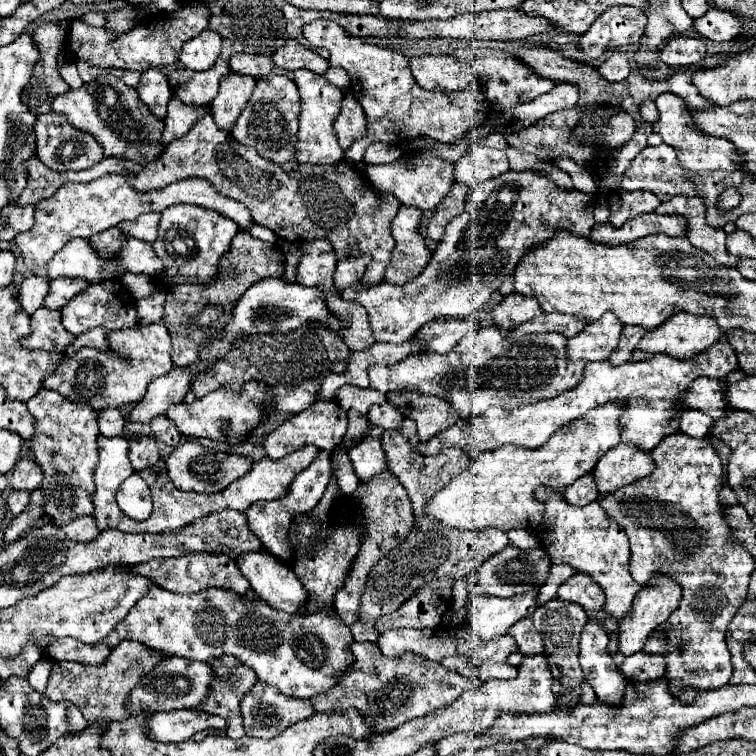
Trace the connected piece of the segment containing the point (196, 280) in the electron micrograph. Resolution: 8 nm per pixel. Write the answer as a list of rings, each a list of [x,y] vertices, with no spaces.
[[[194,204],[172,206],[160,214],[154,252],[162,258],[166,276],[172,284],[206,284],[216,276],[220,256],[228,250],[228,244],[238,234],[238,230],[240,228],[236,222],[220,216],[214,210]]]

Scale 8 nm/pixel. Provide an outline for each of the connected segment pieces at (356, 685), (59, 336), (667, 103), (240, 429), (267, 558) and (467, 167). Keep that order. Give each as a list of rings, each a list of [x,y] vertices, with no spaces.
[[[352,642],[350,650],[356,658],[354,666],[338,680],[334,688],[314,696],[312,706],[316,712],[356,708],[360,714],[368,716],[372,724],[376,724],[376,732],[388,732],[412,718],[426,716],[480,684],[478,680],[468,680],[458,672],[446,670],[440,662],[432,662],[412,652],[398,658],[386,658],[372,642]]]
[[[38,308],[30,316],[30,324],[32,324],[32,334],[26,336],[26,340],[22,340],[26,348],[36,348],[36,350],[40,348],[46,352],[64,354],[68,344],[74,340],[74,336],[68,334],[68,330],[62,324],[60,310]]]
[[[660,94],[656,98],[656,108],[660,112],[656,124],[652,124],[654,132],[658,132],[662,136],[662,140],[666,144],[670,144],[672,148],[680,150],[680,162],[684,168],[690,170],[740,170],[742,162],[740,156],[736,152],[736,148],[732,148],[730,140],[718,138],[718,136],[704,136],[704,132],[700,132],[694,124],[692,124],[692,114],[686,108],[686,102],[676,96],[676,94]]]
[[[248,382],[240,394],[220,388],[202,398],[196,398],[192,404],[180,402],[180,404],[170,406],[166,416],[186,436],[202,436],[202,438],[222,440],[228,444],[240,444],[266,418],[266,414],[260,410],[260,404],[266,400],[264,398],[266,390],[268,390],[268,386],[260,384],[260,382]]]
[[[244,552],[238,556],[238,566],[240,566],[240,572],[248,576],[248,582],[254,588],[254,592],[260,596],[260,600],[270,604],[272,608],[284,610],[284,612],[298,612],[308,606],[308,592],[300,584],[300,580],[296,580],[294,570],[278,562],[268,552]]]
[[[472,144],[460,160],[454,162],[454,178],[458,182],[468,184],[470,188],[488,180],[496,178],[508,170],[508,158],[504,150]]]

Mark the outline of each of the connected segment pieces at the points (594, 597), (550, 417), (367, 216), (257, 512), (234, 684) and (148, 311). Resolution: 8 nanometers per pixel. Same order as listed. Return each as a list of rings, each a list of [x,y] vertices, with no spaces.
[[[576,572],[576,576],[568,578],[560,588],[558,588],[558,598],[562,600],[570,600],[570,602],[578,602],[584,606],[586,614],[590,618],[598,618],[604,622],[604,628],[608,630],[610,634],[610,654],[616,654],[618,652],[618,636],[614,634],[616,632],[616,624],[614,620],[606,618],[604,612],[602,612],[602,604],[604,604],[604,592],[602,588],[592,580],[592,576],[588,574],[582,574],[582,572]]]
[[[718,340],[716,344],[712,344],[710,348],[706,348],[704,352],[696,354],[690,360],[678,360],[668,354],[654,354],[648,360],[624,362],[620,366],[612,366],[608,360],[588,362],[584,368],[584,380],[580,380],[576,388],[562,392],[556,398],[540,400],[536,404],[522,406],[516,410],[502,410],[498,406],[490,406],[480,416],[458,420],[452,428],[446,428],[444,432],[440,432],[440,448],[446,448],[446,446],[464,448],[472,460],[486,450],[494,450],[506,444],[524,446],[524,448],[540,448],[556,430],[576,420],[580,412],[612,402],[612,404],[618,404],[622,410],[620,414],[622,442],[634,442],[640,450],[648,452],[656,448],[656,444],[662,438],[678,432],[678,426],[680,426],[678,420],[684,412],[680,394],[688,390],[692,380],[700,376],[718,380],[736,368],[738,368],[736,352],[726,340]]]
[[[210,106],[202,108],[204,114],[196,120],[190,132],[168,144],[160,160],[150,162],[148,168],[134,176],[132,184],[136,190],[148,192],[192,176],[206,178],[220,194],[242,202],[252,212],[256,224],[270,228],[276,236],[292,244],[322,238],[332,244],[338,258],[352,256],[352,248],[356,248],[358,254],[370,252],[372,262],[362,280],[366,284],[378,284],[384,280],[386,266],[394,252],[390,222],[400,208],[398,198],[390,192],[384,194],[374,190],[370,182],[366,182],[366,176],[358,172],[356,164],[348,164],[348,160],[332,166],[298,164],[294,172],[284,172],[280,164],[264,160],[256,148],[248,148],[232,140],[228,132],[218,130]]]
[[[320,450],[316,460],[300,474],[296,474],[296,478],[292,480],[292,484],[288,486],[288,492],[280,498],[280,500],[272,500],[272,502],[260,502],[260,504],[252,504],[252,508],[248,508],[248,512],[244,512],[246,520],[248,520],[248,528],[252,528],[252,534],[256,538],[260,538],[262,546],[278,556],[280,560],[288,562],[288,558],[292,556],[292,550],[288,548],[288,540],[286,540],[286,528],[292,522],[292,516],[298,512],[306,512],[312,510],[316,506],[316,502],[322,498],[328,482],[332,476],[332,468],[330,468],[330,452]]]
[[[220,656],[216,660],[208,660],[208,664],[216,670],[216,674],[222,680],[216,680],[212,684],[208,700],[204,700],[198,706],[198,710],[224,716],[228,720],[226,734],[238,740],[246,734],[240,716],[240,700],[244,694],[250,692],[250,688],[256,684],[258,678],[254,670],[244,666],[240,660],[234,660],[232,656]]]
[[[156,288],[148,298],[136,302],[140,324],[152,324],[164,316],[164,296],[166,292]]]

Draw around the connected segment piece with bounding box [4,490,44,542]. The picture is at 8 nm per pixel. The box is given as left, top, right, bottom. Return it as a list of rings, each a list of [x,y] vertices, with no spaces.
[[[34,490],[34,492],[30,494],[28,508],[26,508],[20,516],[16,516],[16,518],[8,524],[8,528],[4,530],[6,542],[14,542],[14,540],[18,538],[18,534],[22,534],[24,530],[28,530],[28,528],[30,528],[38,518],[42,518],[42,516],[44,516],[44,492]]]

